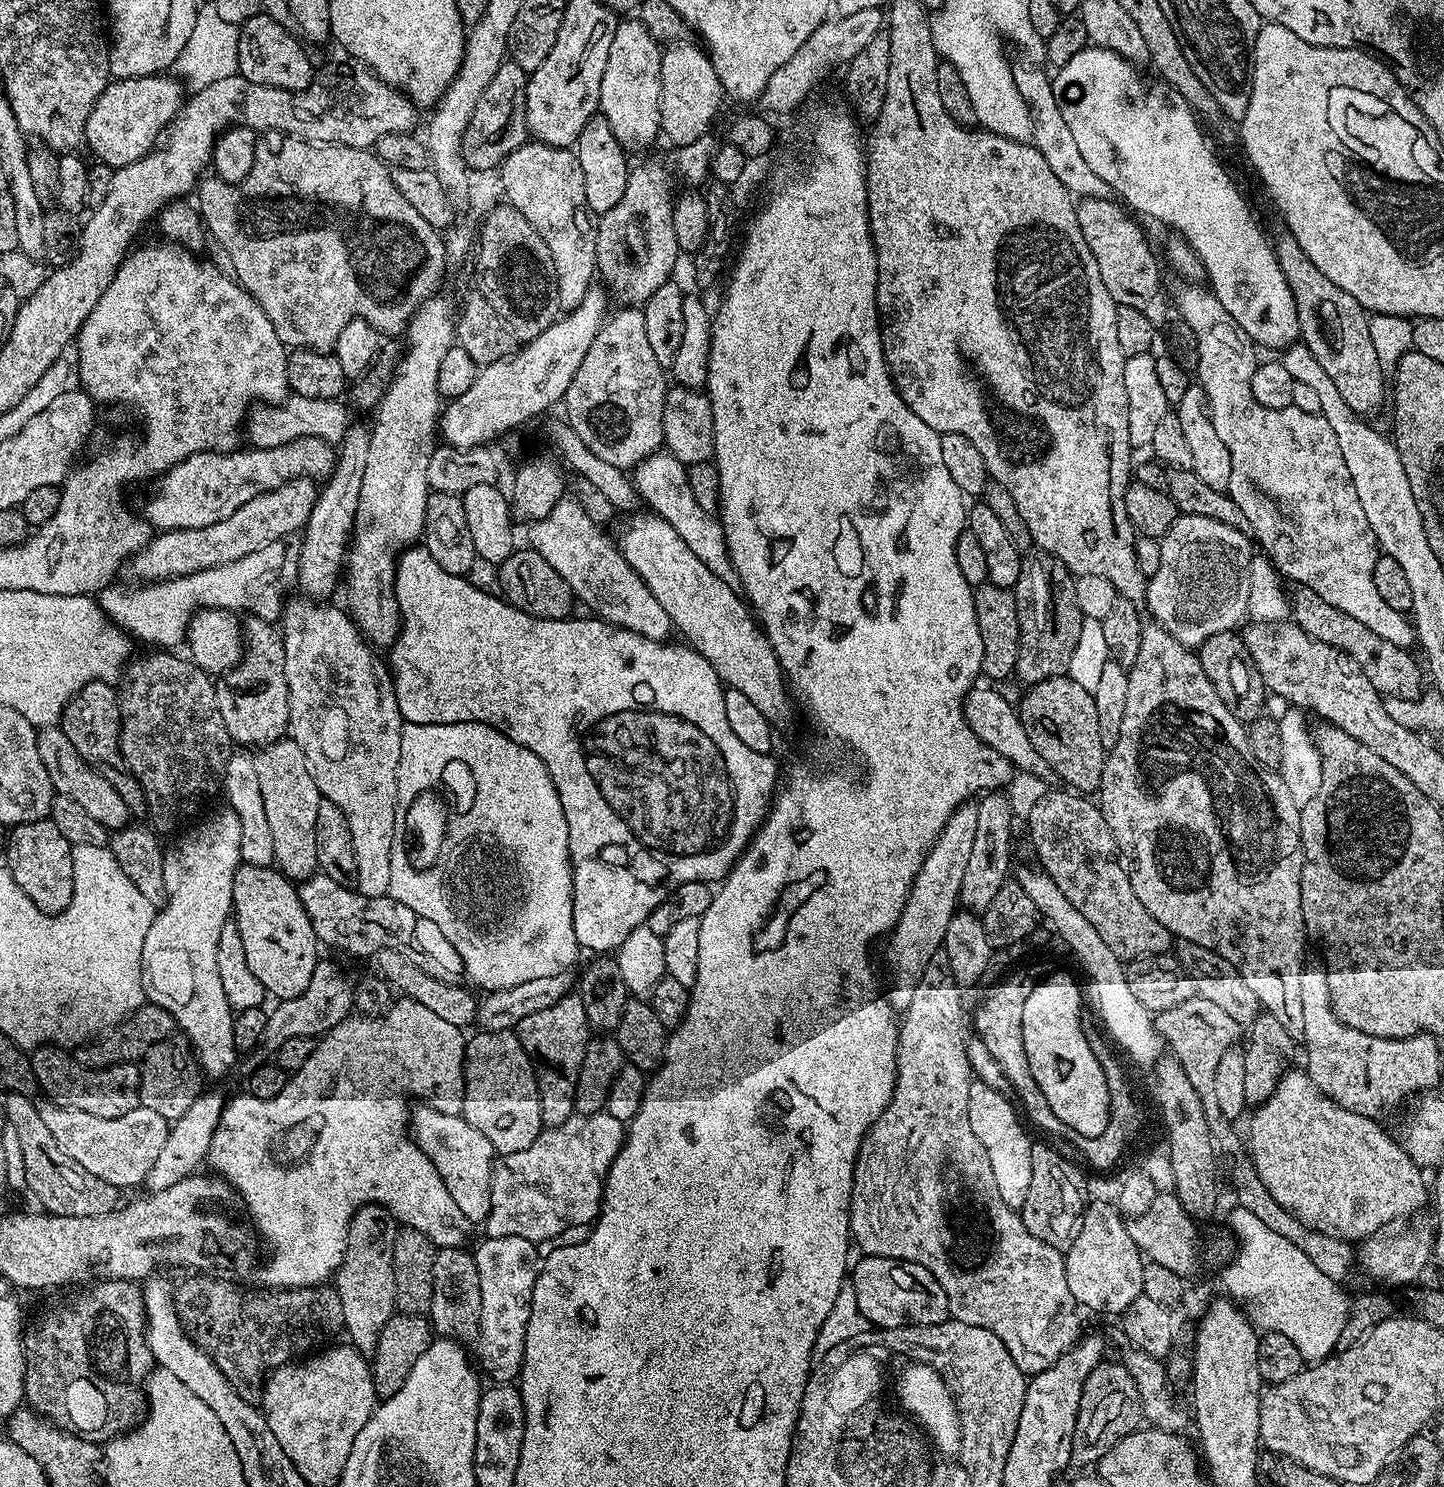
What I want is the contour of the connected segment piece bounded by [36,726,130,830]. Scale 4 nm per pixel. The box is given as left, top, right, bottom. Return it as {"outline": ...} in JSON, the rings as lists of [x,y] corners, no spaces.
{"outline":[[[59,726],[41,727],[36,734],[36,745],[38,758],[42,758],[42,766],[46,766],[46,774],[50,776],[52,787],[59,795],[78,802],[78,806],[82,806],[82,810],[86,810],[94,822],[109,830],[119,830],[129,823],[130,813],[126,802],[122,802],[107,775],[80,757]]]}

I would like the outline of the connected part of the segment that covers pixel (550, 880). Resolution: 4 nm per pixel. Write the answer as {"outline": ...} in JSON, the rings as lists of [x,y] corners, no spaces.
{"outline":[[[409,724],[400,729],[402,734],[402,750],[400,765],[396,771],[396,804],[408,802],[408,794],[428,794],[432,798],[440,798],[440,808],[458,808],[468,816],[472,828],[442,828],[442,832],[458,832],[454,840],[442,844],[442,858],[438,858],[436,866],[390,866],[390,895],[402,906],[410,906],[421,921],[429,920],[436,927],[435,931],[445,935],[457,952],[457,961],[462,965],[463,975],[469,976],[484,990],[509,988],[522,982],[530,982],[534,978],[550,978],[562,971],[571,969],[576,960],[578,945],[572,929],[572,863],[568,853],[568,831],[566,830],[566,814],[562,814],[562,802],[558,798],[558,790],[546,770],[546,766],[530,750],[518,746],[506,734],[494,730],[485,724]]]}

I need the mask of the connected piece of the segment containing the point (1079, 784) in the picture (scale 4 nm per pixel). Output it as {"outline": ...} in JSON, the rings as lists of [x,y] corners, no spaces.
{"outline":[[[1067,674],[1051,676],[1042,682],[1031,685],[1028,692],[1018,700],[1020,721],[1026,730],[1026,738],[1030,738],[1030,746],[1039,754],[1045,765],[1052,767],[1056,776],[1065,780],[1069,789],[1080,794],[1092,794],[1099,789],[1102,782],[1102,770],[1106,759],[1106,750],[1102,746],[1102,736],[1098,734],[1098,710],[1094,710],[1094,698],[1090,692],[1082,690],[1078,682],[1074,682]]]}

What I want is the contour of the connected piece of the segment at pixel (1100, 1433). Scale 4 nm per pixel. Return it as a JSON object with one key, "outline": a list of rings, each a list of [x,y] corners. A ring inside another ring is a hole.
{"outline":[[[1102,1362],[1086,1378],[1086,1386],[1082,1386],[1082,1402],[1078,1406],[1078,1418],[1074,1426],[1074,1438],[1072,1439],[1072,1464],[1099,1465],[1102,1459],[1112,1447],[1124,1436],[1137,1431],[1142,1424],[1140,1399],[1138,1398],[1138,1386],[1134,1386],[1134,1378],[1124,1369],[1123,1363],[1108,1364]]]}

